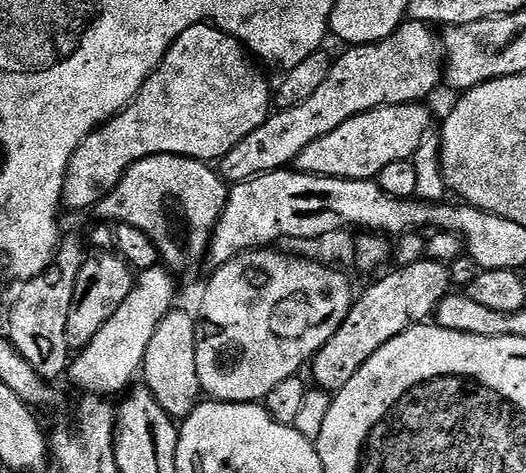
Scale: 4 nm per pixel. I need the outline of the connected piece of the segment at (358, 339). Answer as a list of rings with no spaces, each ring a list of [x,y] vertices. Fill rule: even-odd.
[[[428,257],[417,259],[414,263],[409,263],[406,267],[401,267],[398,271],[393,271],[390,275],[375,280],[362,295],[360,292],[354,298],[343,325],[339,325],[339,329],[335,329],[331,341],[327,341],[327,345],[323,345],[323,349],[319,349],[317,354],[313,356],[311,368],[313,367],[313,379],[317,382],[314,384],[322,391],[330,393],[340,391],[341,387],[347,385],[347,381],[351,381],[351,377],[355,377],[355,373],[375,352],[383,349],[383,345],[387,345],[387,341],[399,337],[407,329],[422,326],[428,320],[425,318],[428,315],[430,318],[436,312],[438,305],[445,300],[450,291],[451,280],[448,266]]]

